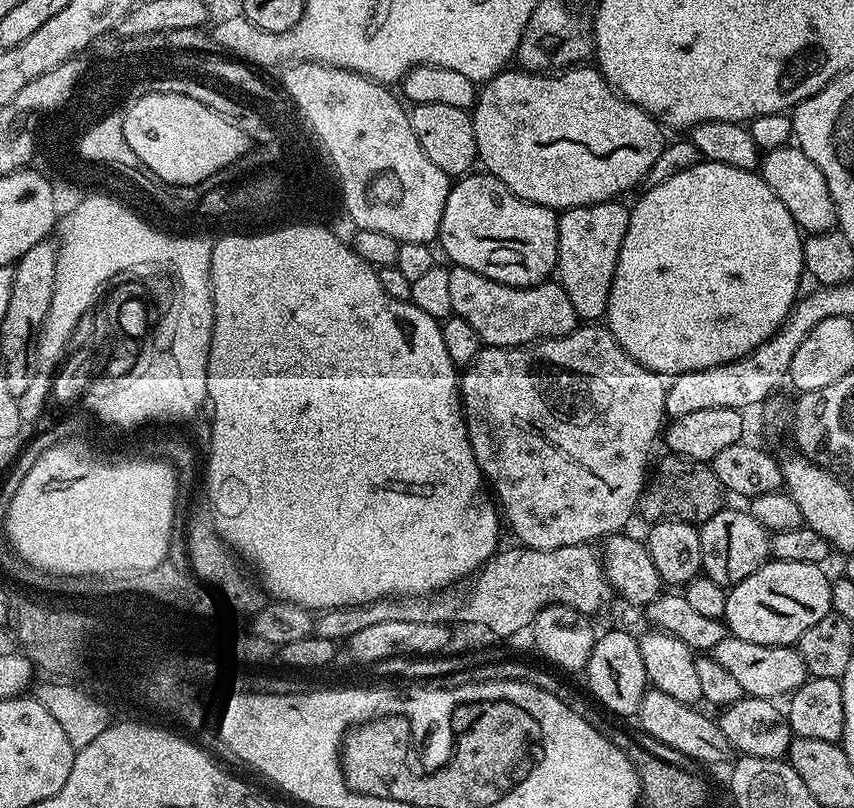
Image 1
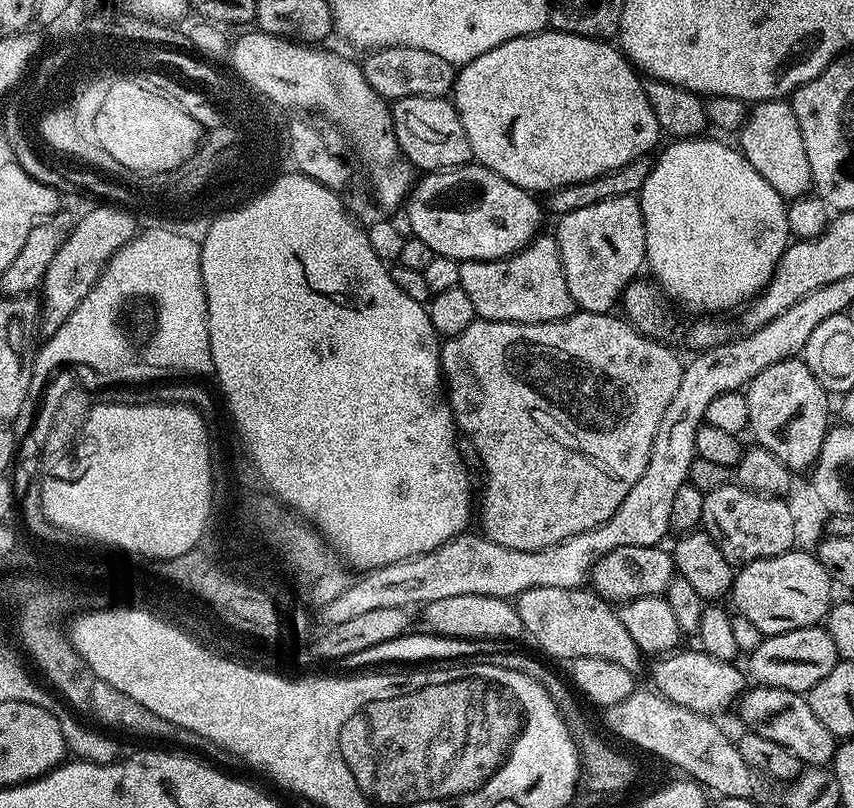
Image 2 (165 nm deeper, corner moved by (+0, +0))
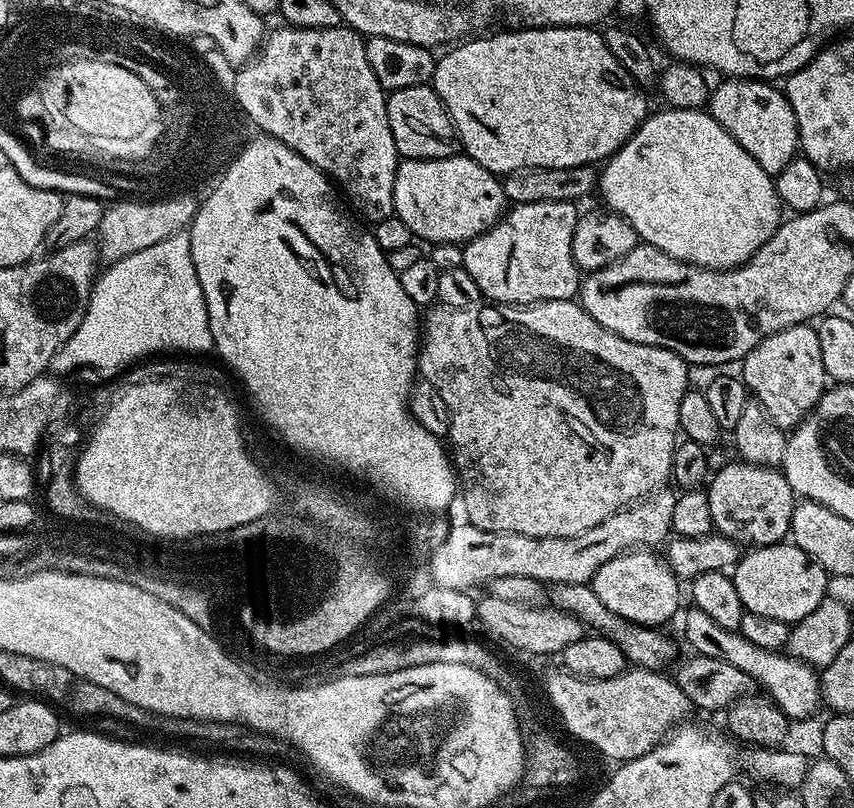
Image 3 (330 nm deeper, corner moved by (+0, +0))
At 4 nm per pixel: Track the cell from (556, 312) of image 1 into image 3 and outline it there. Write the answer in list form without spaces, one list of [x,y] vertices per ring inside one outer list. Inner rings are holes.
[[[571,200],[517,204],[509,207],[494,227],[463,245],[462,267],[468,271],[470,278],[474,278],[474,282],[478,282],[481,297],[493,304],[537,304],[543,300],[573,299],[580,291],[582,279],[572,249],[578,219],[576,208]]]

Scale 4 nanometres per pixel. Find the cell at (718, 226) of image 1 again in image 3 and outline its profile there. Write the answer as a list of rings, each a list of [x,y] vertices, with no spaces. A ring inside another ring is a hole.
[[[665,107],[664,112],[653,111],[638,126],[638,130],[627,140],[618,151],[609,156],[606,163],[598,172],[598,192],[604,195],[604,200],[609,209],[619,212],[630,222],[630,226],[636,232],[637,237],[645,244],[652,244],[658,250],[670,254],[687,264],[697,264],[703,268],[737,268],[746,261],[767,242],[782,223],[782,205],[780,195],[776,192],[776,181],[769,176],[732,135],[725,130],[712,115],[699,108],[670,108]]]

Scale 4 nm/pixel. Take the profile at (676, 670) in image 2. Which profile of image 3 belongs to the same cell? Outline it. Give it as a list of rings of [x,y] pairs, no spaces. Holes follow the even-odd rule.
[[[591,583],[553,584],[547,589],[546,596],[553,607],[561,608],[563,612],[569,612],[571,616],[578,617],[589,629],[595,630],[599,633],[599,635],[606,637],[610,642],[614,642],[614,646],[618,646],[618,650],[622,650],[624,659],[629,665],[637,668],[664,670],[667,669],[667,664],[676,656],[675,642],[672,641],[670,637],[663,636],[663,631],[655,628],[645,628],[642,624],[632,624],[626,618],[622,618],[618,614],[614,614],[610,610],[606,610],[606,606],[602,606],[602,602],[598,598],[598,594],[594,594]]]

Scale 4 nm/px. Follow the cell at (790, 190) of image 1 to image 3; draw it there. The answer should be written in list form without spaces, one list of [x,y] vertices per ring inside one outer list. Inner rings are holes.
[[[724,78],[721,81],[717,88],[715,85],[711,89],[707,111],[740,143],[742,150],[746,150],[746,154],[750,154],[750,158],[754,158],[754,162],[762,166],[762,170],[766,170],[769,176],[775,178],[790,161],[797,159],[800,152],[800,131],[790,102],[779,87],[763,80]]]

